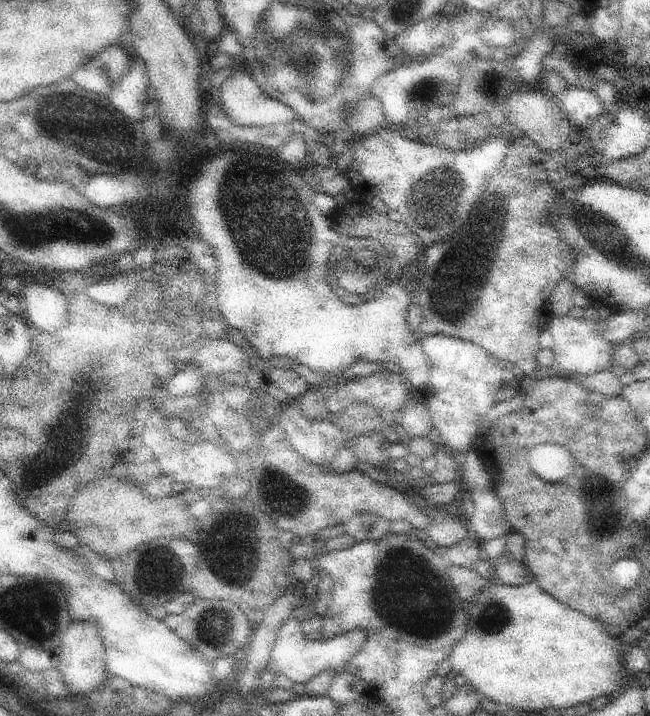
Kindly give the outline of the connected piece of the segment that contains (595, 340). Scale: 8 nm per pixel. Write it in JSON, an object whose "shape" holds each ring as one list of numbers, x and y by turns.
{"shape":[[551,316,547,330,553,336,553,366,551,370,557,374,567,374,569,378,573,378,575,374,583,374,583,376,595,376,599,372,611,370,613,366,613,352,615,348,619,348,617,344,613,344,611,340,607,340,601,334,601,322,597,320,585,320,585,318,569,318,567,316]]}

